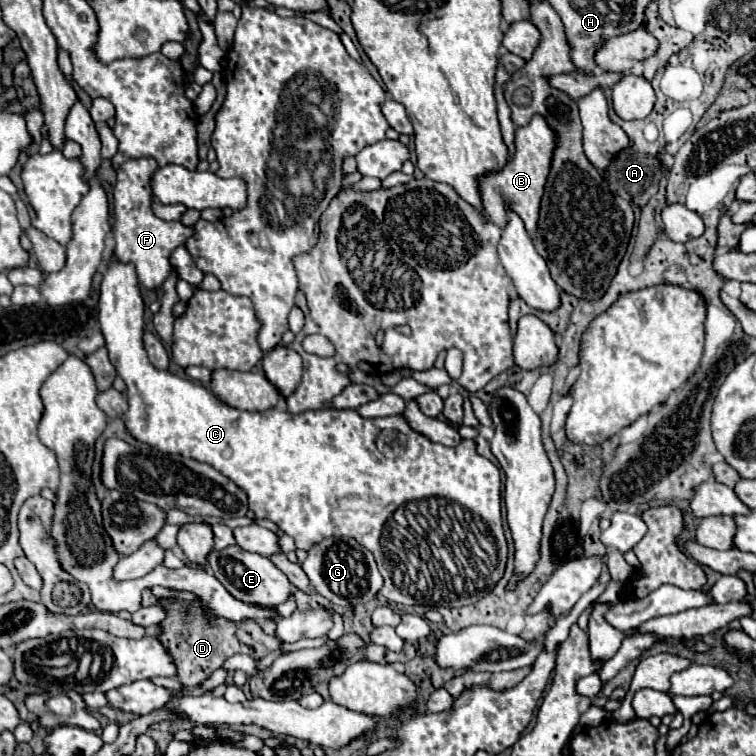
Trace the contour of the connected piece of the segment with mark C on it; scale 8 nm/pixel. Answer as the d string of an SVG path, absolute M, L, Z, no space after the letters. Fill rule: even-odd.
M111 260L101 282L99 322L109 350L109 360L127 384L129 410L123 418L127 430L137 440L167 454L179 454L215 466L215 470L231 478L247 494L249 510L259 518L273 520L285 534L293 536L297 548L311 550L311 546L331 536L355 538L361 546L373 552L385 580L381 594L389 602L405 606L421 604L431 608L459 608L475 604L495 588L507 564L507 540L501 524L500 469L477 454L473 440L463 440L453 448L435 444L427 436L415 432L401 414L391 418L363 418L357 410L337 408L323 408L295 416L277 408L265 410L263 414L235 410L201 384L153 368L143 346L143 312L145 304L135 266L131 262ZM385 428L391 430L391 458L377 448L377 438ZM443 556L451 556L455 564L451 562L447 566ZM451 566L455 566L453 570L467 570L467 580L455 580L449 574Z

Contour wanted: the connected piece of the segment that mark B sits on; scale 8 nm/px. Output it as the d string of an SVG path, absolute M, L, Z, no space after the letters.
M533 116L533 120L525 128L515 130L515 146L517 146L515 160L509 160L499 174L483 176L481 198L483 198L485 212L489 214L491 222L495 222L499 228L507 226L507 204L509 204L509 208L517 212L519 218L525 222L525 230L529 232L529 236L535 236L537 220L539 220L539 202L543 196L543 186L549 174L549 166L551 166L555 136L541 116Z

